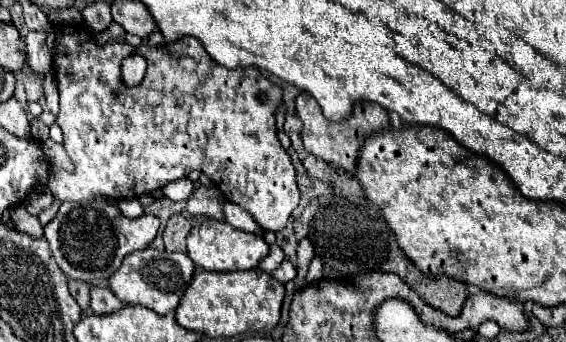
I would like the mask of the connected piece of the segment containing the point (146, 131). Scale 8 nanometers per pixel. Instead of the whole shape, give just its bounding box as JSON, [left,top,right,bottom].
[47,25,299,231]

